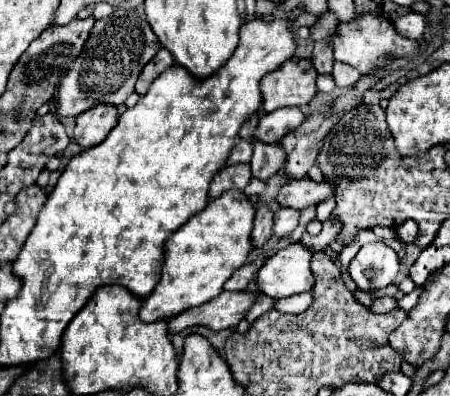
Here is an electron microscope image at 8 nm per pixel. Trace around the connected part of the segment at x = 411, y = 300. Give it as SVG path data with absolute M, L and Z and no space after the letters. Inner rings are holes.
M427 283L423 285L423 287L419 287L419 289L413 289L411 293L407 293L403 299L399 299L397 301L397 307L401 307L401 309L405 309L405 311L409 311L409 309L413 309L415 305L417 305L417 299L421 297L421 293L425 291L425 287L427 287Z

